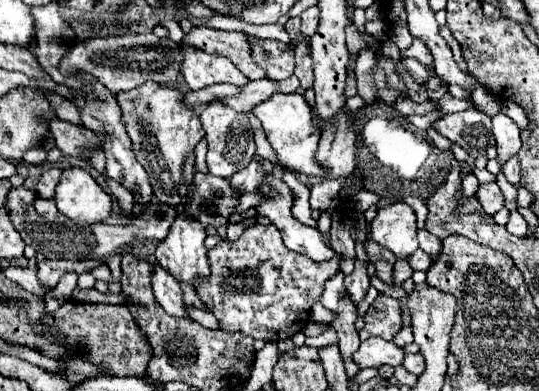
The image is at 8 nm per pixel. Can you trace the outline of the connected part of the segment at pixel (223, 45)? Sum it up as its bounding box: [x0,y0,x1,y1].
[184,26,264,80]

